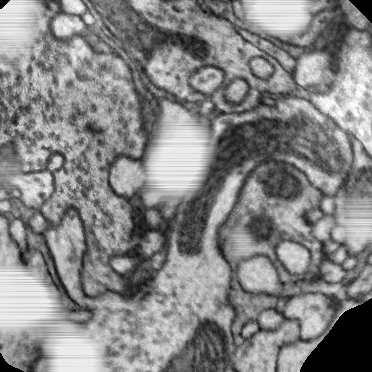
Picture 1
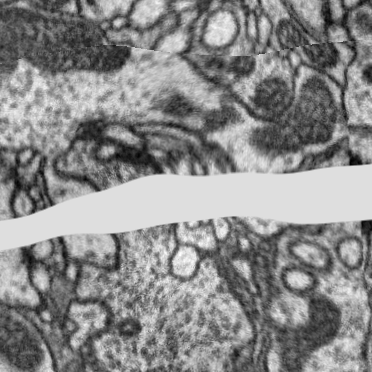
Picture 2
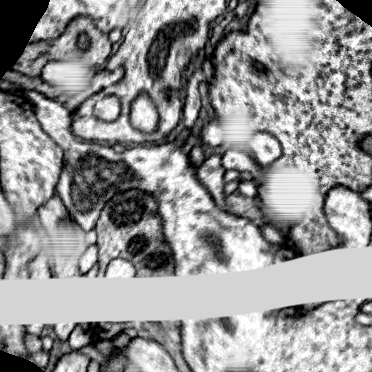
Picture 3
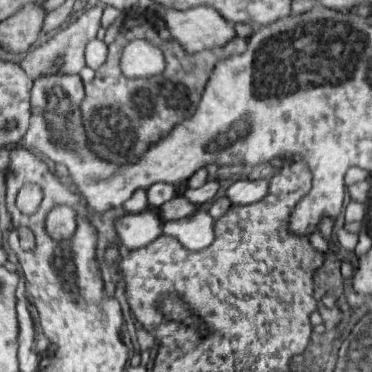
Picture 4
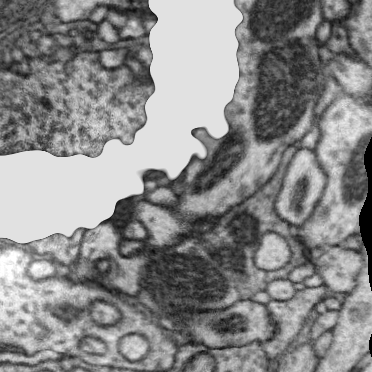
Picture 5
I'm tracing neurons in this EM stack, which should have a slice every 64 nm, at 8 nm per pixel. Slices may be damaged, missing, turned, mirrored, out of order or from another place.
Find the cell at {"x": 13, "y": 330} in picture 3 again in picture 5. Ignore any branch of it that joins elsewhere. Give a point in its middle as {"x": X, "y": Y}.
{"x": 295, "y": 371}

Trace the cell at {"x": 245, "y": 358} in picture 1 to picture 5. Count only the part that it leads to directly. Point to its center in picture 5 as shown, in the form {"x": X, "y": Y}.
{"x": 359, "y": 148}

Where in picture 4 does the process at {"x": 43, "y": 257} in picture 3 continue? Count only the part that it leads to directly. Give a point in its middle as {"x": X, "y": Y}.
{"x": 54, "y": 19}

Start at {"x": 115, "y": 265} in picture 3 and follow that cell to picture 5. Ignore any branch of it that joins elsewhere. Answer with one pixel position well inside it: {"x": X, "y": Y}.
{"x": 272, "y": 252}

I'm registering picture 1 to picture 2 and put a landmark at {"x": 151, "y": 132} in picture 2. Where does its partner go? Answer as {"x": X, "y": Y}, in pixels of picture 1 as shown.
{"x": 162, "y": 240}

